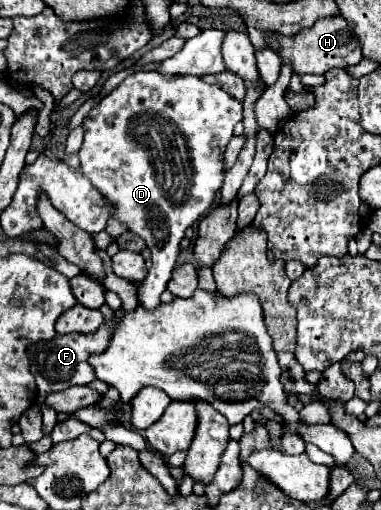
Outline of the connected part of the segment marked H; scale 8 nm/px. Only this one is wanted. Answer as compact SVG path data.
M342 16L316 20L316 24L296 36L280 36L268 32L268 42L280 54L284 62L292 62L294 72L302 74L326 74L330 68L348 68L362 62L360 44L356 44L356 36L352 36L348 22Z

